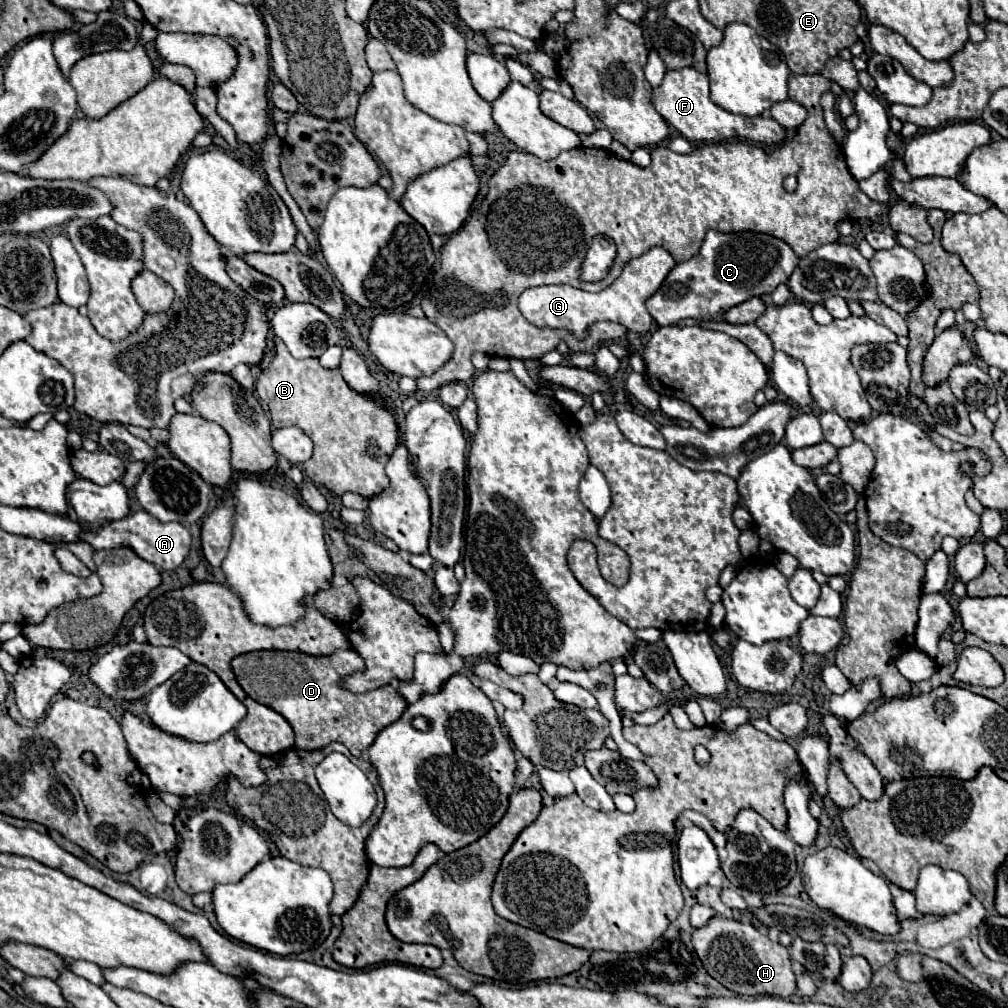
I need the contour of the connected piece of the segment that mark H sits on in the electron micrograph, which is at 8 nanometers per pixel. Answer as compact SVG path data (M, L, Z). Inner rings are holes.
M714 916L708 922L708 926L694 930L692 942L708 974L712 974L712 978L716 978L722 986L740 996L770 994L788 998L796 992L796 978L792 972L788 950L782 944L770 942L770 938L760 934L748 920L742 922ZM742 950L758 950L758 952L742 952Z

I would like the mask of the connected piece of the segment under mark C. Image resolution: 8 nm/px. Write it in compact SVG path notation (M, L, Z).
M708 230L700 252L670 270L658 292L646 300L646 308L658 326L672 326L684 318L718 320L728 308L754 296L772 294L776 286L786 284L798 260L794 250L774 236Z

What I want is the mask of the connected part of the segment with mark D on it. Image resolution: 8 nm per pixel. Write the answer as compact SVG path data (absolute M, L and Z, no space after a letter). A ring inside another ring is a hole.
M260 650L236 656L232 660L232 670L250 698L270 706L290 722L298 750L320 750L330 742L342 742L354 756L360 756L376 740L378 732L396 722L408 706L392 686L382 686L364 694L344 690L338 684L342 676L352 670L364 670L364 662L360 662L352 650L334 650L326 656Z

